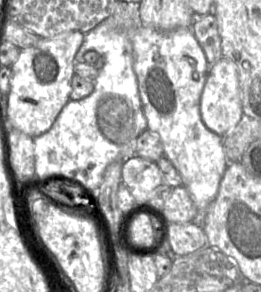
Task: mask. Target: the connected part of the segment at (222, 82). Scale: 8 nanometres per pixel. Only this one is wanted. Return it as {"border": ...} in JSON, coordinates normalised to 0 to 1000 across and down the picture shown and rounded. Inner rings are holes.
{"border":[[[870,195],[801,229],[766,390],[789,435],[843,466],[893,445],[935,397],[908,226]]]}

